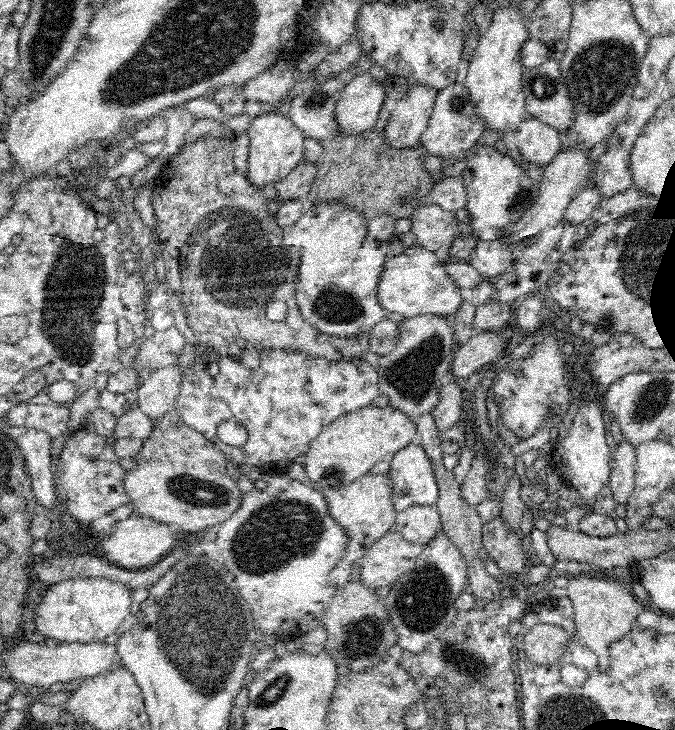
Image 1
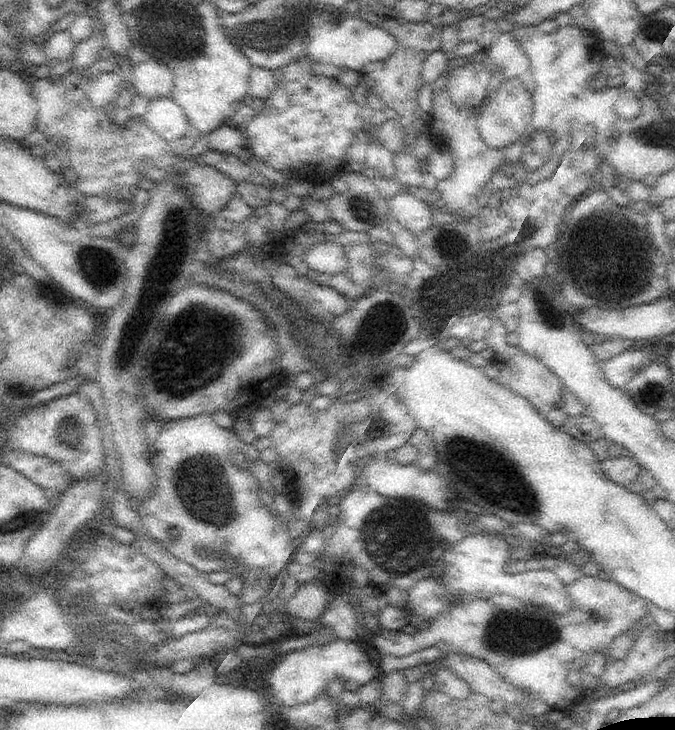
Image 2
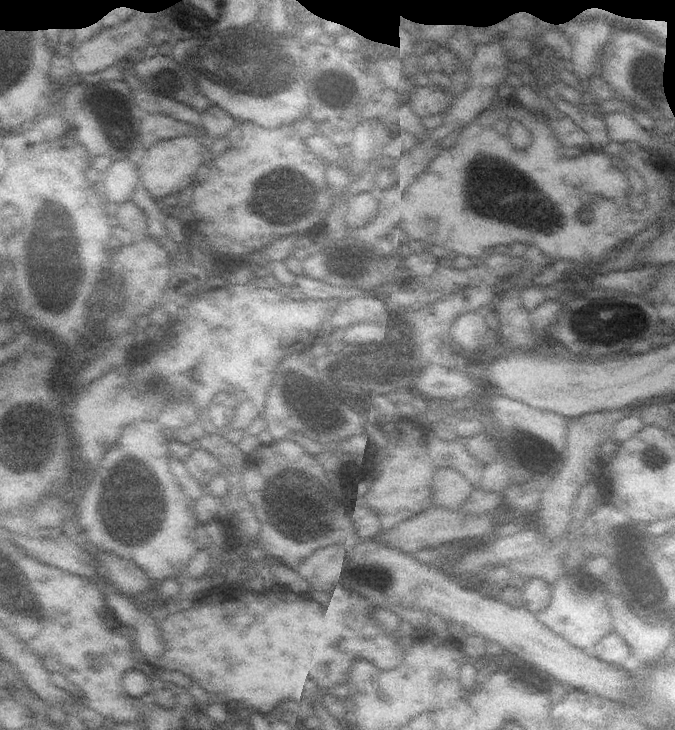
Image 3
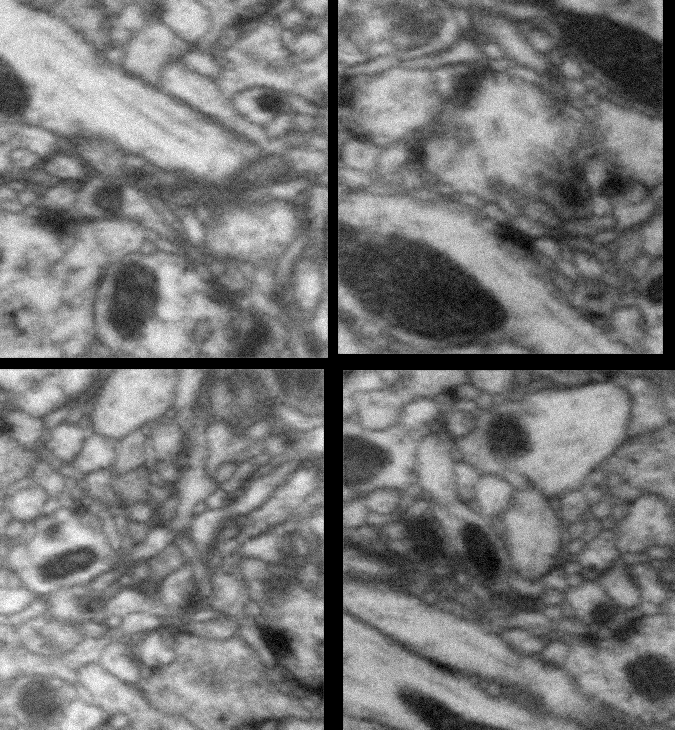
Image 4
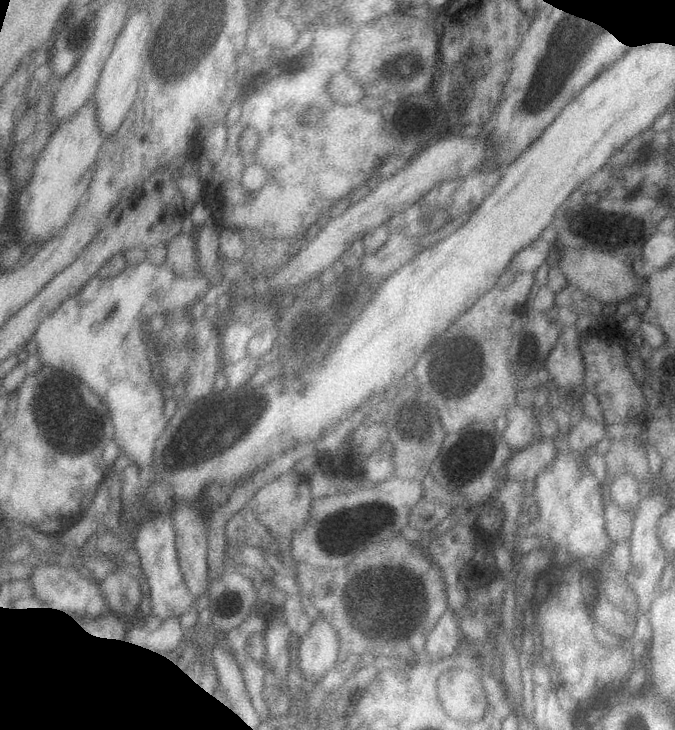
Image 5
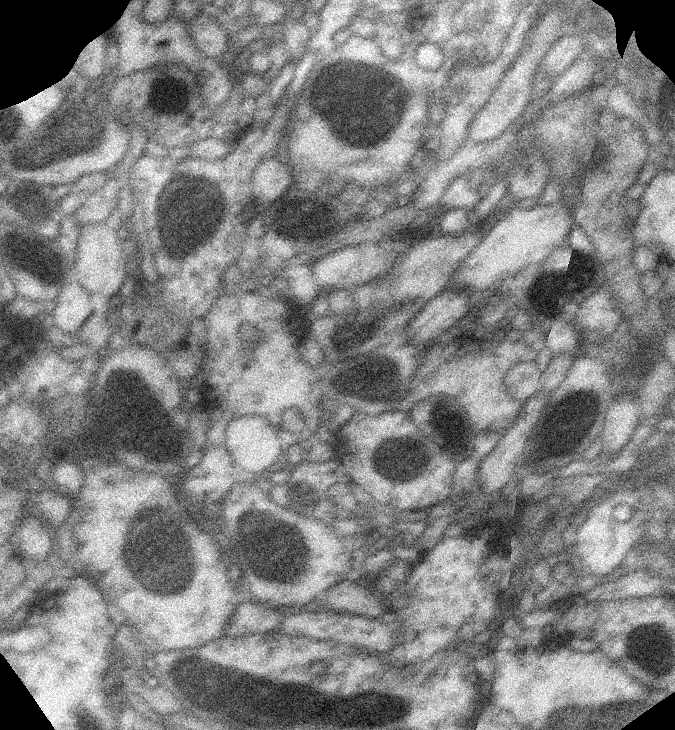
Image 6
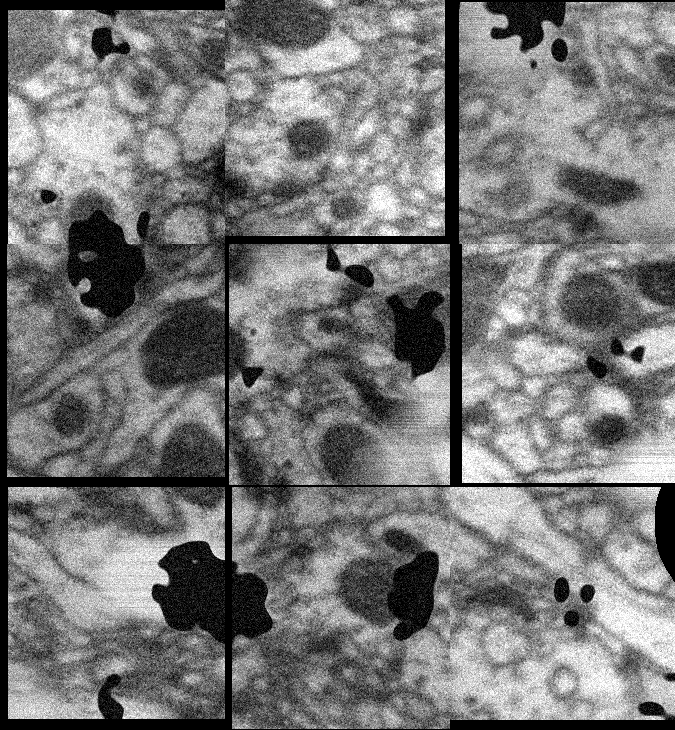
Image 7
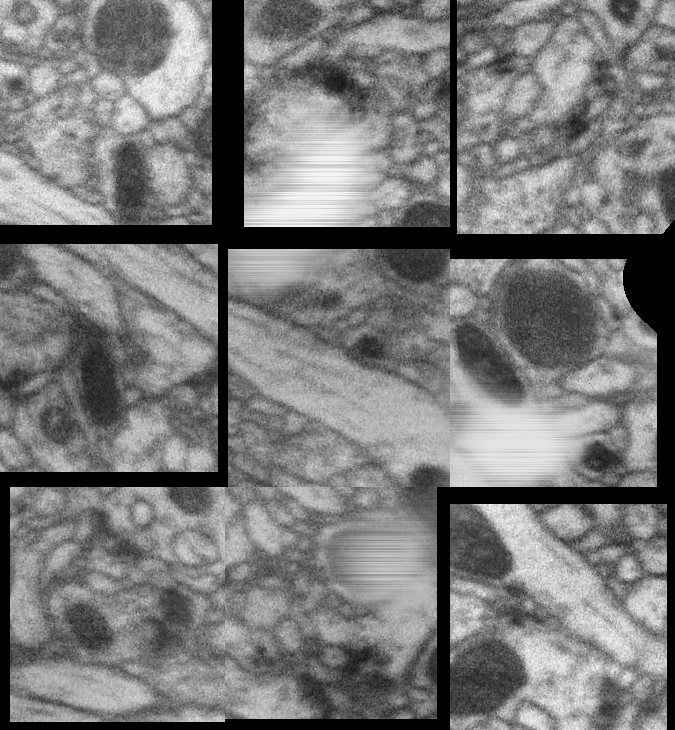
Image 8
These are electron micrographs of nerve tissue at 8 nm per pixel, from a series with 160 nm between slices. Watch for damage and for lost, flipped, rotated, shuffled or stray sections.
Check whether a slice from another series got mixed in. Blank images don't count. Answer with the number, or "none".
1

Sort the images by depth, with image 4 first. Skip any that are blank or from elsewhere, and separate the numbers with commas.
4, 5, 8, 2, 7, 3, 6

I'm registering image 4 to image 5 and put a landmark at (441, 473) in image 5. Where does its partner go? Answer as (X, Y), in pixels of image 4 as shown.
(83, 663)

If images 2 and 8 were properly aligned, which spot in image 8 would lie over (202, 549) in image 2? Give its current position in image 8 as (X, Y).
(188, 540)

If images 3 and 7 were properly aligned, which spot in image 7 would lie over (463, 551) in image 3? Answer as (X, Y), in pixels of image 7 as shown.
(517, 513)

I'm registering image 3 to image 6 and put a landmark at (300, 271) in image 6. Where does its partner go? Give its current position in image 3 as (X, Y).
(334, 303)

